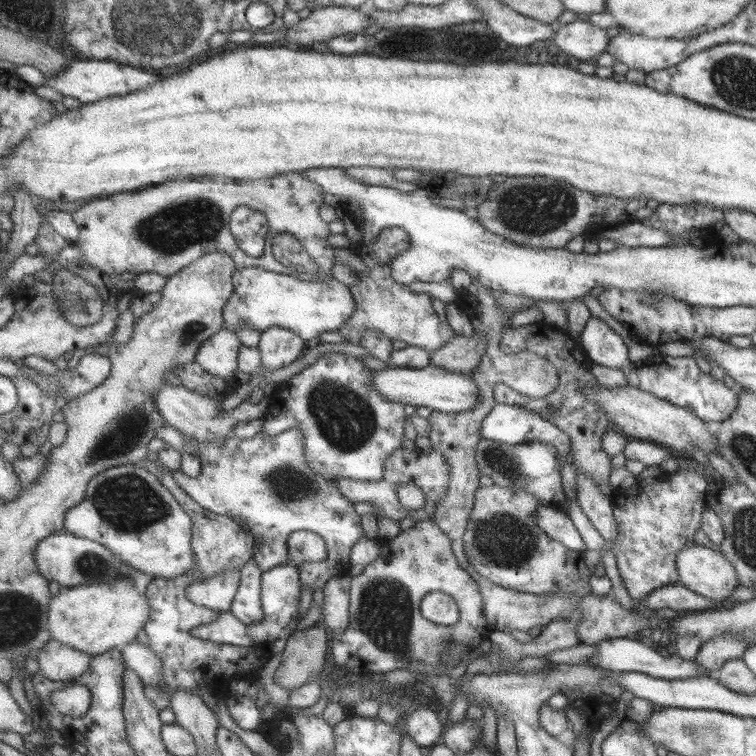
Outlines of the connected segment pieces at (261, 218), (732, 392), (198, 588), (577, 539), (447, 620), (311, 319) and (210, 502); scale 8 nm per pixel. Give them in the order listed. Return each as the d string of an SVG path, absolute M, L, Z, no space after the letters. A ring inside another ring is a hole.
M242 205L232 214L230 228L240 248L248 252L248 256L262 258L266 251L267 236L271 232L271 223L266 213Z
M663 354L659 358L647 358L646 360L639 360L633 364L632 372L628 372L628 385L645 390L646 392L654 394L660 400L665 400L680 406L686 410L690 410L694 416L704 420L708 424L719 424L726 420L738 406L738 389L729 388L724 383L724 380L716 380L710 374L704 374L696 364L695 357L672 357Z
M230 567L222 571L220 575L206 582L194 583L188 586L188 598L198 606L208 606L218 612L230 612L233 610L234 602L240 593L243 584L243 570L238 567Z
M550 506L536 508L536 523L548 537L562 543L570 550L577 550L584 553L588 550L580 531L572 522L572 519L562 511Z
M442 592L429 593L421 604L421 613L430 622L441 626L453 626L460 620L460 610L457 603Z
M254 266L238 269L235 284L236 293L224 310L225 328L233 331L237 331L242 323L250 323L252 328L262 332L280 326L301 334L315 344L322 334L343 329L358 310L353 287L340 282L338 278L310 282Z
M290 429L278 436L268 434L262 430L258 436L250 439L238 438L231 435L226 446L220 444L208 444L200 442L194 436L185 435L186 445L194 454L202 459L204 470L200 476L190 476L184 471L174 471L174 479L178 480L180 487L188 491L202 506L212 512L232 515L246 526L255 536L256 553L254 559L262 566L265 572L269 572L282 564L290 561L290 540L294 532L300 530L314 531L322 534L329 546L329 557L322 564L306 562L301 567L301 578L303 585L310 586L312 590L317 588L326 589L332 578L348 575L353 566L352 552L354 546L366 537L362 514L356 510L356 503L352 502L342 492L339 480L330 480L324 474L318 474L308 463L307 438L302 429Z

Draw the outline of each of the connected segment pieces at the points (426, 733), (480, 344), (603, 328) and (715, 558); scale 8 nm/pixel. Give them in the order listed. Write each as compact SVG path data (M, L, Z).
M420 707L410 710L404 717L405 730L418 746L433 746L441 743L446 721L444 713Z
M474 330L474 334L470 338L468 336L456 335L450 341L446 342L442 348L438 348L437 351L431 353L431 364L454 373L470 376L473 369L479 367L480 359L482 359L482 355L486 351L486 343L488 342L478 334L478 330Z
M590 316L581 332L581 347L592 363L624 371L630 364L628 346L622 335L616 333L600 318Z
M694 542L692 545L682 547L676 555L676 567L679 573L678 584L700 594L704 598L710 598L715 602L731 603L732 593L739 584L738 576L734 566L718 550L699 545Z

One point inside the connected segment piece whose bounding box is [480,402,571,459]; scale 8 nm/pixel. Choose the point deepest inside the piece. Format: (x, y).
(512, 424)

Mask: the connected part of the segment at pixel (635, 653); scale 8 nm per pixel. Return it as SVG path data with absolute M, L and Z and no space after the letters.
M638 637L612 638L595 644L595 646L596 652L594 652L594 655L591 658L584 659L590 659L591 664L605 669L606 672L637 672L663 679L682 679L706 675L704 670L696 664L696 658L688 660L676 654L667 656L664 651L642 644Z

